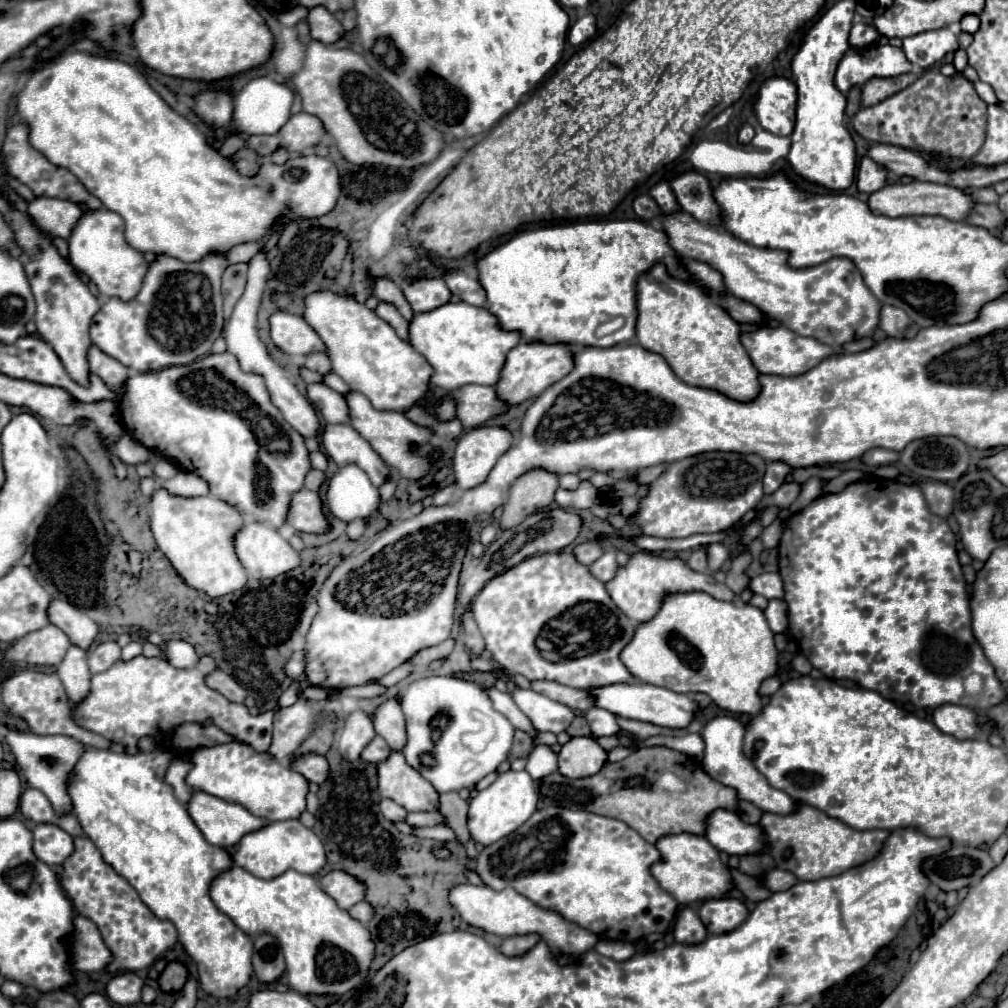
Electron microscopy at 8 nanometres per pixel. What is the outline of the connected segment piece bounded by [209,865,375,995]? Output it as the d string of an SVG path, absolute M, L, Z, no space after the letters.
M233 865L221 871L209 887L211 901L247 935L273 935L283 949L289 987L303 995L343 995L365 983L375 945L367 927L339 909L321 891L317 879L297 871L285 871L273 879L261 879Z

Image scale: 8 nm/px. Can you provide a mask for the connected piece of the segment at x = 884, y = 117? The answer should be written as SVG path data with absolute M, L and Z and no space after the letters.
M927 69L907 89L873 107L861 107L853 117L853 129L871 143L889 143L921 153L973 157L985 139L985 109L987 105L977 97L973 83L963 75L945 77L935 69Z

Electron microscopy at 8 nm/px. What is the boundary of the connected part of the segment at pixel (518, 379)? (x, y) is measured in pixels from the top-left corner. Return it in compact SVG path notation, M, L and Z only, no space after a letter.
M519 343L507 353L505 365L501 369L501 377L495 385L495 395L499 401L507 403L509 407L519 405L523 401L529 401L541 395L549 385L563 379L571 369L573 369L573 359L571 359L571 351L567 345Z

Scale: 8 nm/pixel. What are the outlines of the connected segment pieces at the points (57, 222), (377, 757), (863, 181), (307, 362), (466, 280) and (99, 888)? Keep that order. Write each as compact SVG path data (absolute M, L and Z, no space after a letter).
M35 197L27 203L27 211L41 229L63 239L69 237L73 225L83 213L79 205L57 197Z
M377 735L377 737L363 749L361 759L367 761L367 763L379 763L379 761L383 761L387 755L389 755L389 745L385 743L383 737Z
M863 157L857 169L857 189L863 193L875 193L885 185L887 169L879 163L871 161L869 157Z
M309 353L309 355L305 355L303 365L307 369L311 369L311 371L321 373L321 375L325 375L325 373L331 371L331 363L329 363L329 359L327 359L325 353Z
M459 269L445 271L441 279L449 287L449 291L453 295L457 295L461 301L465 301L469 305L479 305L479 307L485 307L487 305L485 303L485 291L477 283L477 279L467 277L463 271L459 271Z
M79 835L73 843L75 851L63 861L63 873L59 881L75 911L91 919L99 927L105 945L113 953L113 959L107 963L105 971L115 975L151 967L165 951L169 951L177 943L177 929L173 927L173 923L157 919L139 901L135 889L103 861L99 849L89 837Z

